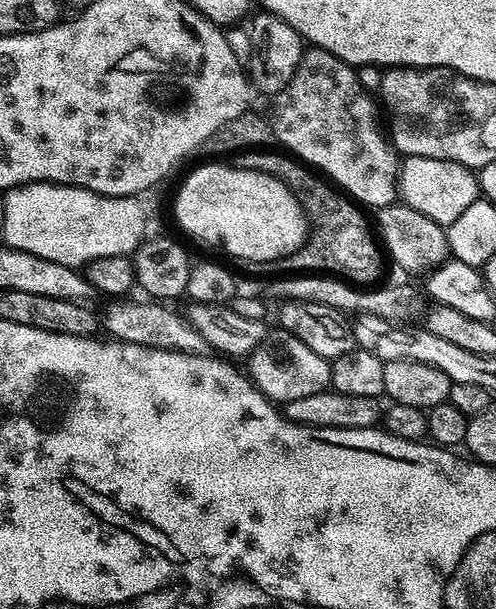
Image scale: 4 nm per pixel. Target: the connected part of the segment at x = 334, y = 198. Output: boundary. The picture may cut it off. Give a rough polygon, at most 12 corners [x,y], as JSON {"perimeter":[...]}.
{"perimeter":[[234,154],[236,169],[291,188],[309,232],[276,274],[326,271],[355,283],[385,253],[364,210],[294,156]]}

